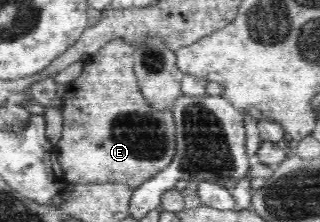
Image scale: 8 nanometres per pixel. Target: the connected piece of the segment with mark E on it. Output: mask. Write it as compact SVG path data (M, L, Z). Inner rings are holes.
M113 38L109 40L104 46L101 46L90 58L85 62L80 76L67 85L67 90L63 95L63 127L61 139L56 143L59 150L59 165L63 168L64 179L68 183L73 184L98 184L115 182L120 184L127 184L127 186L135 189L142 183L145 183L148 179L157 175L164 167L170 165L171 161L175 157L175 120L174 114L171 110L155 110L155 107L151 107L147 99L143 97L141 88L139 88L138 79L134 72L134 62L132 55L135 47L131 46L127 40L123 38Z

